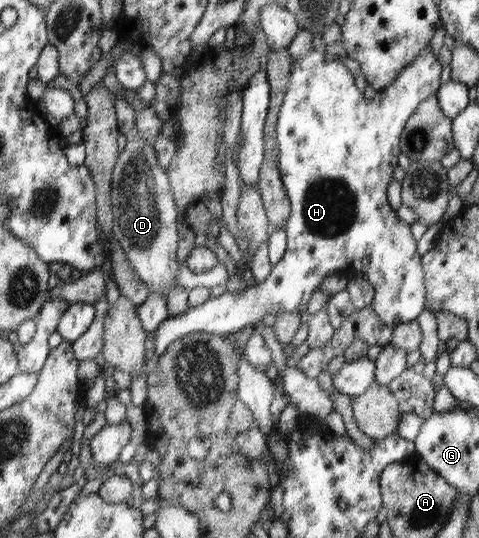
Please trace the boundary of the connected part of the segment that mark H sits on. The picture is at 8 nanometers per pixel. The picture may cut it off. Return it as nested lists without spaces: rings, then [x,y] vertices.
[[[312,45],[311,52],[307,56],[303,56],[299,60],[294,60],[292,65],[292,73],[290,74],[289,89],[286,91],[286,97],[282,101],[282,109],[278,113],[277,121],[277,138],[278,138],[278,168],[282,174],[282,182],[285,184],[286,195],[290,199],[290,218],[285,223],[285,232],[287,235],[287,251],[285,251],[284,257],[280,263],[270,268],[270,270],[262,276],[263,283],[253,286],[247,286],[244,292],[234,293],[231,290],[219,294],[217,297],[211,296],[205,303],[196,305],[183,310],[179,315],[171,315],[165,321],[161,322],[159,328],[152,333],[154,339],[153,353],[163,355],[170,346],[179,339],[195,334],[196,332],[206,332],[213,335],[228,335],[235,334],[243,329],[247,328],[252,323],[262,319],[264,315],[277,315],[278,313],[291,313],[305,311],[307,309],[307,303],[311,299],[311,293],[315,293],[319,289],[319,285],[325,281],[327,275],[331,273],[339,273],[339,271],[347,271],[349,277],[355,277],[355,273],[361,273],[361,277],[365,277],[365,281],[369,281],[373,286],[374,298],[371,302],[371,307],[376,311],[376,314],[390,326],[397,326],[402,323],[407,323],[413,320],[417,320],[417,315],[421,314],[421,311],[425,310],[425,285],[423,283],[423,269],[421,269],[422,260],[417,255],[417,241],[411,233],[411,225],[402,221],[401,217],[397,217],[395,209],[389,207],[387,203],[387,187],[391,183],[391,177],[393,177],[393,171],[397,169],[397,155],[401,153],[401,137],[403,130],[406,129],[406,123],[410,119],[411,115],[418,109],[419,104],[425,101],[428,97],[431,97],[440,88],[442,81],[440,80],[440,73],[442,72],[442,66],[437,60],[437,55],[434,56],[431,49],[422,51],[422,55],[416,61],[412,61],[410,65],[402,71],[394,79],[392,85],[388,85],[385,89],[380,89],[379,96],[374,100],[367,101],[363,97],[363,93],[355,86],[355,79],[351,74],[351,71],[345,66],[345,63],[336,55],[331,53],[324,53],[315,50]]]

